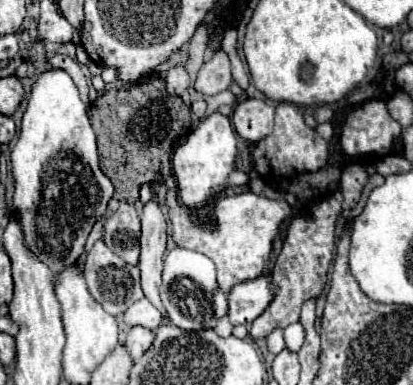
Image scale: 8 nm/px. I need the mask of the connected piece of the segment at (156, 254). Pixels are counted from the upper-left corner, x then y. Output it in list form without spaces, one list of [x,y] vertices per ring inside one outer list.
[[[152,197],[142,209],[142,253],[140,253],[140,271],[142,271],[142,289],[146,299],[158,307],[164,317],[166,311],[160,303],[160,285],[162,285],[162,261],[166,253],[166,213],[156,197]]]

